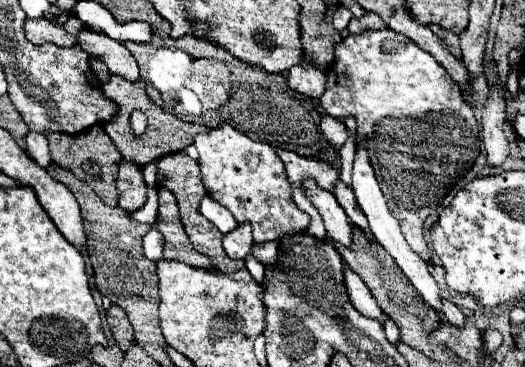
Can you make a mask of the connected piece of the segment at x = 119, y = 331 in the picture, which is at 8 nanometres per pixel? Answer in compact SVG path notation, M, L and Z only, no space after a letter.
M111 305L107 311L107 321L109 321L109 327L113 331L113 337L119 349L127 351L129 345L133 343L133 327L129 323L125 309L121 309L119 305Z

